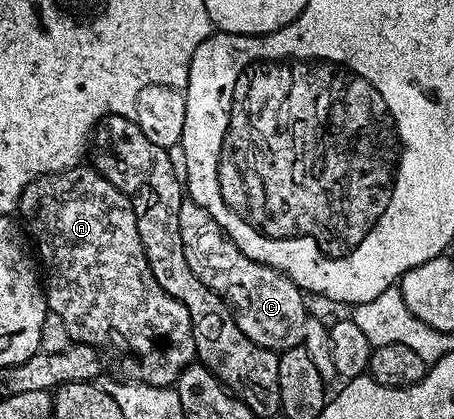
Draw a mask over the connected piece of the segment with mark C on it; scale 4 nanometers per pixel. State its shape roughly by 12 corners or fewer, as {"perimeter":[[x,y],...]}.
{"perimeter":[[197,202],[179,211],[189,270],[241,334],[280,354],[303,343],[304,293],[249,258]]}

